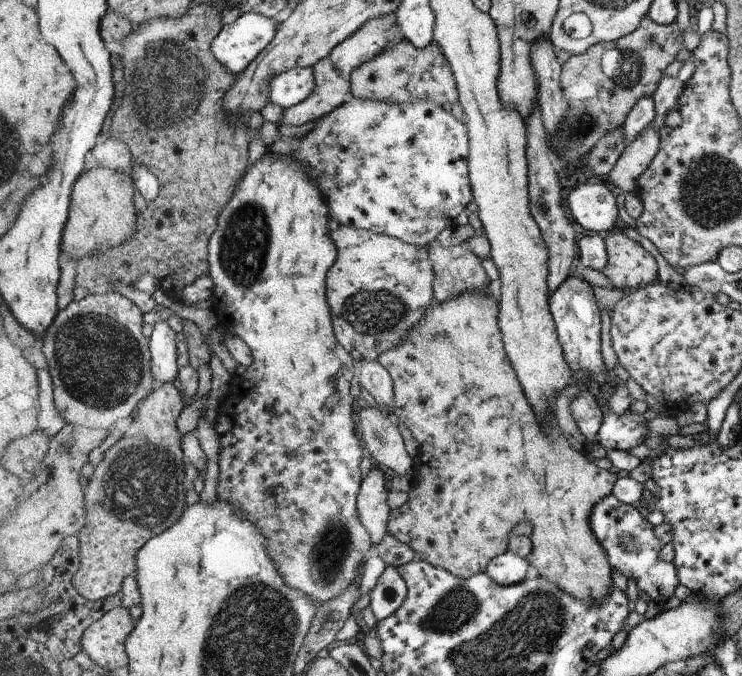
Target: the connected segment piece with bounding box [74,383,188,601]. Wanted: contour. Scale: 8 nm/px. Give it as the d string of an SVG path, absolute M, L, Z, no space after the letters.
M174 383L158 386L142 402L134 416L133 424L126 436L113 446L90 479L87 492L89 523L80 533L82 566L77 573L76 588L92 601L122 594L125 580L137 576L138 553L152 540L170 530L180 522L188 504L186 492L186 462L184 461L184 435L178 430L178 420L186 408L183 393Z

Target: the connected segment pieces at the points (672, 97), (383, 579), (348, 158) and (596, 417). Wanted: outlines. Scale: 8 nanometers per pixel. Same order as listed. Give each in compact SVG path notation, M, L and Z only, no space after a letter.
M665 74L661 78L661 82L652 96L655 104L655 119L652 125L658 128L658 131L664 126L664 120L666 120L668 112L679 110L679 96L684 87L685 83L680 81L678 77L674 78Z
M386 566L369 595L371 596L369 606L378 622L394 614L407 597L407 586L397 567Z
M352 97L349 101L341 104L325 117L315 121L314 127L300 139L300 146L292 154L292 158L309 167L309 174L316 179L317 186L320 187L321 194L328 204L330 220L336 220L340 225L368 229L377 233L388 234L391 237L402 239L405 243L412 243L416 246L429 245L436 240L440 232L446 228L452 228L454 220L458 214L464 212L464 208L472 202L474 195L472 183L468 180L468 135L466 127L462 122L458 122L452 113L448 114L442 110L438 103L431 100L418 99L405 103L387 103L370 99Z
M585 389L570 401L569 409L579 431L591 445L596 442L597 434L605 422L606 414L602 412L602 405L602 401L598 401L594 394Z

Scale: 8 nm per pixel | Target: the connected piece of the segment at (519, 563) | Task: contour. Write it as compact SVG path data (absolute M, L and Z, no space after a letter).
M510 553L498 555L492 562L489 562L486 573L502 586L515 585L525 578L528 572L528 558Z

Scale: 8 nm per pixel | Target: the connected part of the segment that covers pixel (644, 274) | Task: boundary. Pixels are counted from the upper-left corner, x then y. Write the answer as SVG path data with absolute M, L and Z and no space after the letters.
M610 230L605 237L607 263L602 272L624 293L638 286L654 283L656 260L638 241L620 230Z

